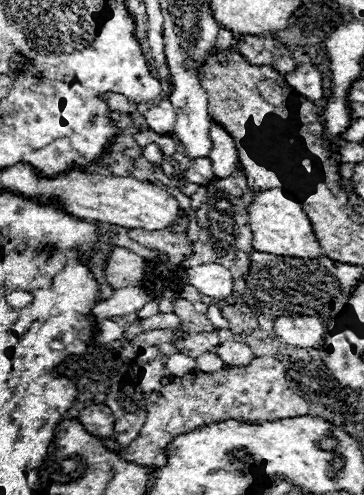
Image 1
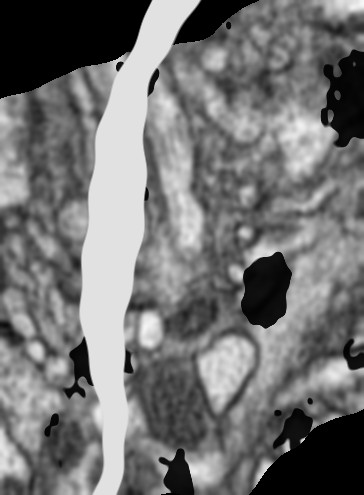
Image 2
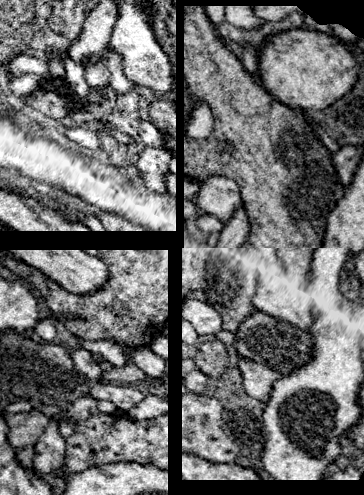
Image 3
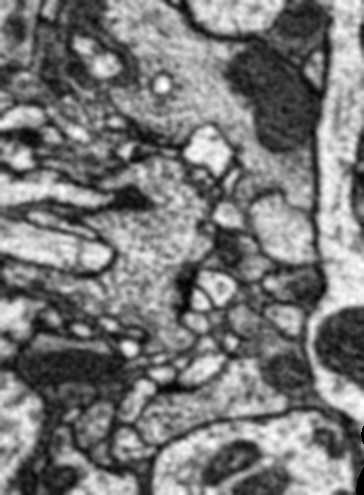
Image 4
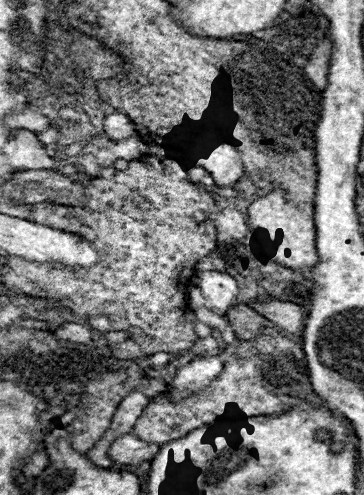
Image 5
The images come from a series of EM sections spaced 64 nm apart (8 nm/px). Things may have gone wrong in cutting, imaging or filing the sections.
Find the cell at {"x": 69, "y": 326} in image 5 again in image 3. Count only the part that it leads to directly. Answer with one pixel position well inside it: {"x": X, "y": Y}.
{"x": 44, "y": 329}

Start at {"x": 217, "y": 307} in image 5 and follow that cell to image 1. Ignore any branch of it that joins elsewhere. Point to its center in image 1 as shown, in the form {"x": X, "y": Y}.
{"x": 213, "y": 280}

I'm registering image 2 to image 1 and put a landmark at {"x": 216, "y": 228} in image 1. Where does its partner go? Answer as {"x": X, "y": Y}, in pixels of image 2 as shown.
{"x": 198, "y": 308}

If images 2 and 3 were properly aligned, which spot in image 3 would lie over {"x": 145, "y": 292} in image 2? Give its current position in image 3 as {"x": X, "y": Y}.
{"x": 153, "y": 313}

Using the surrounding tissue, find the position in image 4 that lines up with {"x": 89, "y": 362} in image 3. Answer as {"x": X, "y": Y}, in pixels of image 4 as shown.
{"x": 133, "y": 341}

